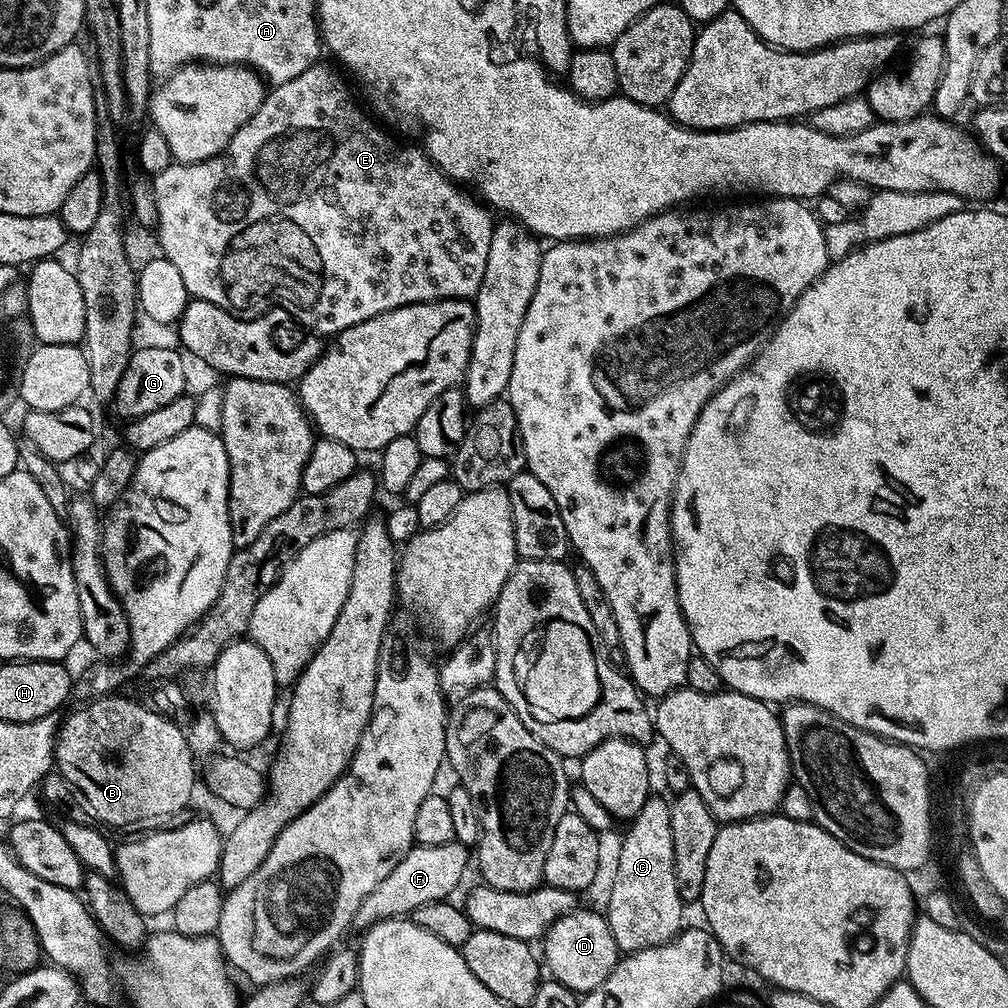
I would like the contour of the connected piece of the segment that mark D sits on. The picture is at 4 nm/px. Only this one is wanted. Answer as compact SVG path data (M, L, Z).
M577 910L566 914L562 918L558 918L558 922L550 925L548 933L542 937L543 944L544 956L542 952L542 960L546 965L547 971L548 968L552 971L549 972L551 979L562 982L571 992L577 994L593 992L598 986L602 986L602 982L606 982L606 978L616 968L618 949L615 944L614 935L611 934L608 921L605 920L605 917L600 912Z

